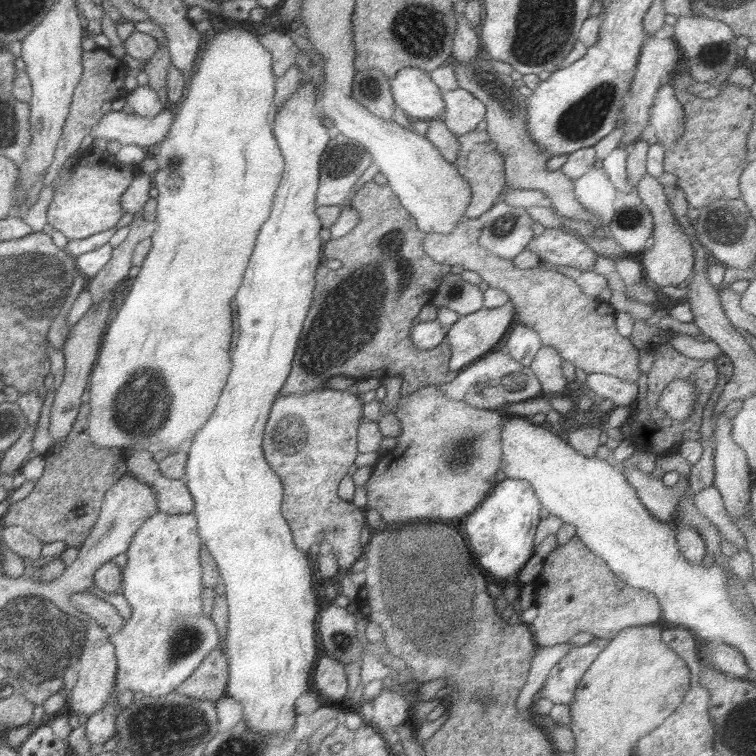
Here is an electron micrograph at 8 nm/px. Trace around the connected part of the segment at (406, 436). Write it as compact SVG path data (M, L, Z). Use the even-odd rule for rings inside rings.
M425 386L405 400L397 418L401 422L397 446L373 464L365 510L377 508L383 524L459 520L473 512L497 484L495 472L501 470L503 456L503 414L451 402L435 386Z

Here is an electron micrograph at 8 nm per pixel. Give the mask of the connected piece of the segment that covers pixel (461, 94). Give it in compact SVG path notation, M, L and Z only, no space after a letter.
M463 88L443 92L443 102L445 102L445 112L441 120L453 134L457 134L457 138L461 134L473 132L477 122L485 120L487 106Z

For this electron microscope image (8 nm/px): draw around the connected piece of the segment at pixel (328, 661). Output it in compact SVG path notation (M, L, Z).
M329 654L319 658L313 670L311 686L319 698L329 698L329 702L341 702L349 696L347 666Z

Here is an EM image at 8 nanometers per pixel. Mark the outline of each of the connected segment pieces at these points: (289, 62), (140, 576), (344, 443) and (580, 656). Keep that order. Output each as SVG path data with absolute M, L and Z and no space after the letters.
M273 30L273 32L267 32L259 38L261 38L261 44L267 48L267 52L271 54L273 74L283 76L285 70L297 62L299 48L291 42L289 36L285 36L283 30Z
M157 512L135 532L123 568L123 596L133 612L123 630L109 638L117 656L115 694L101 712L87 720L85 738L89 744L103 746L115 736L117 712L113 702L123 690L143 692L143 696L167 696L195 672L211 650L221 646L215 622L201 612L201 546L193 512L181 516Z
M319 388L303 396L281 396L279 394L271 406L269 420L265 424L265 436L263 436L265 458L271 464L271 470L281 478L281 484L283 484L281 514L291 528L295 546L307 554L311 544L329 542L333 548L333 554L337 556L339 570L359 568L359 562L363 556L361 526L367 524L365 510L337 496L337 484L343 480L343 476L347 474L349 466L353 466L353 460L357 456L357 428L363 420L363 406L365 404L361 402L361 396L359 394L353 396L347 390L335 392L329 388Z
M593 638L585 646L573 646L547 674L543 688L537 692L539 698L547 698L553 704L571 704L575 696L575 688L583 674L591 668L593 660L607 648L607 638Z

